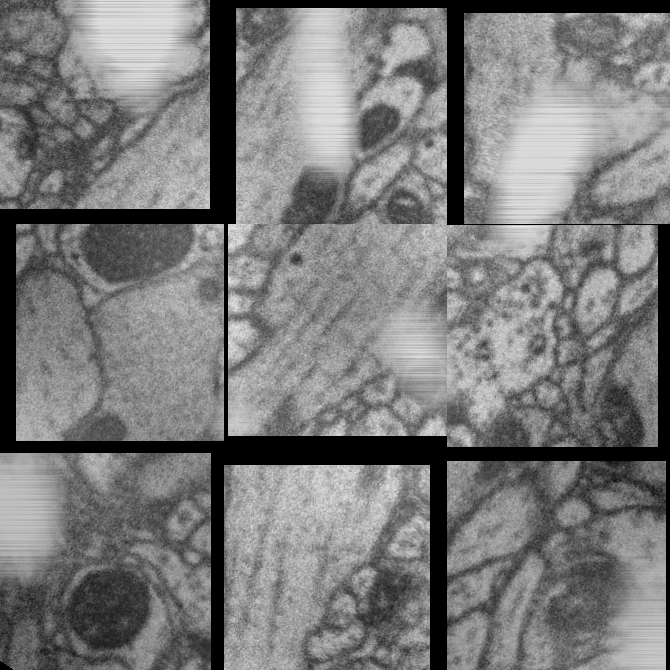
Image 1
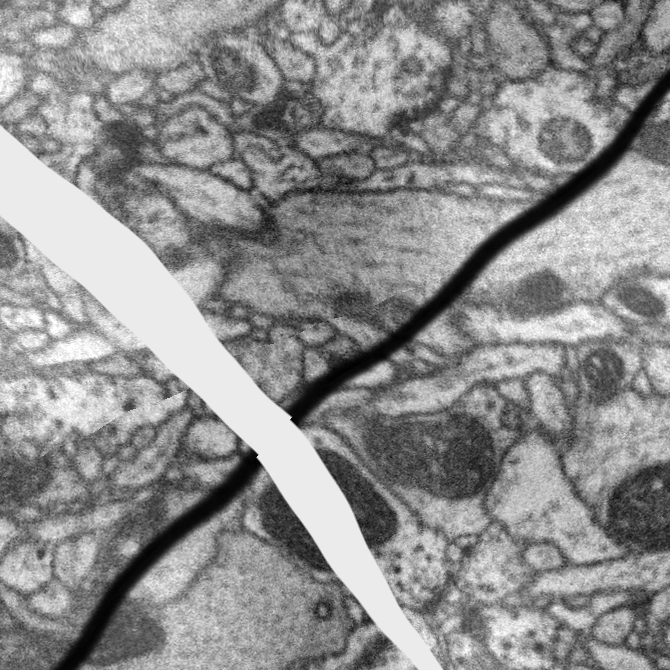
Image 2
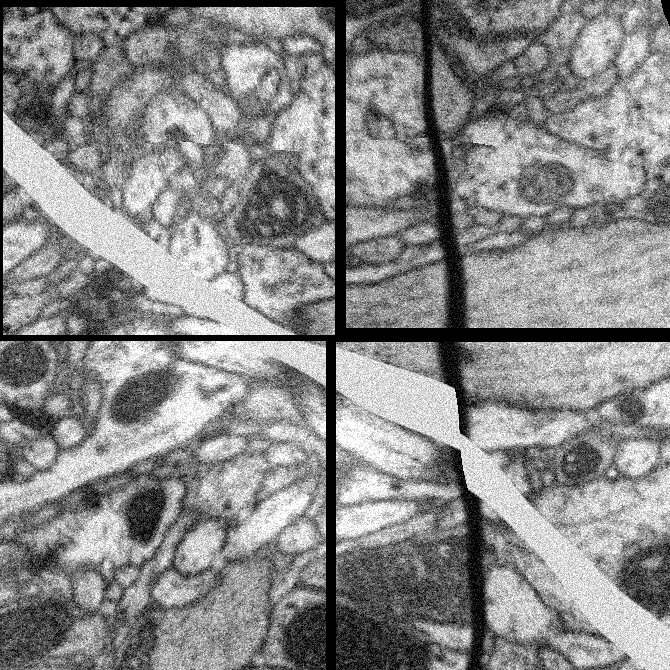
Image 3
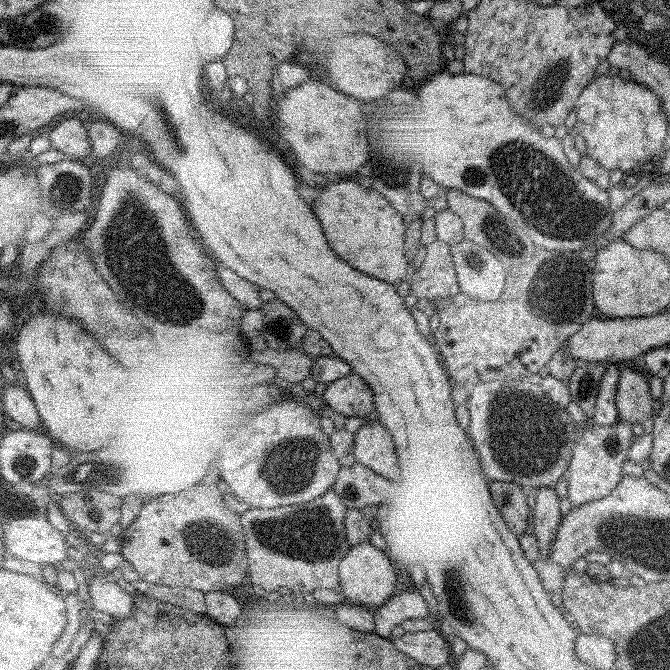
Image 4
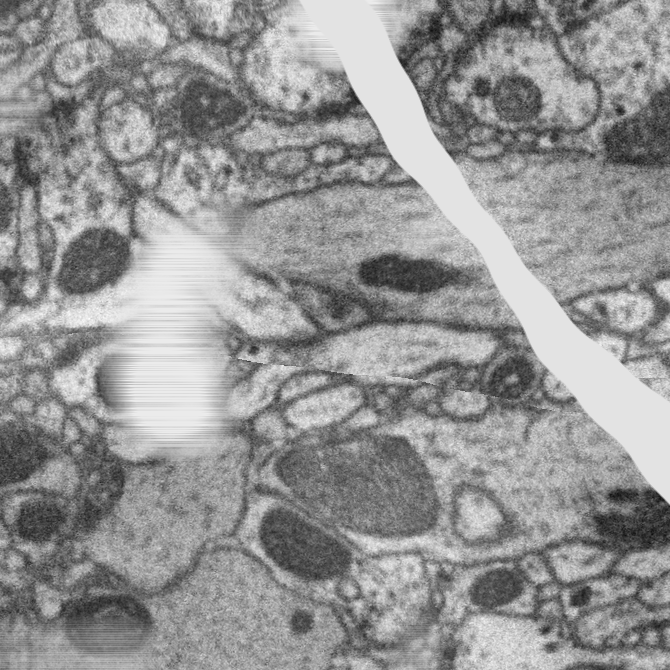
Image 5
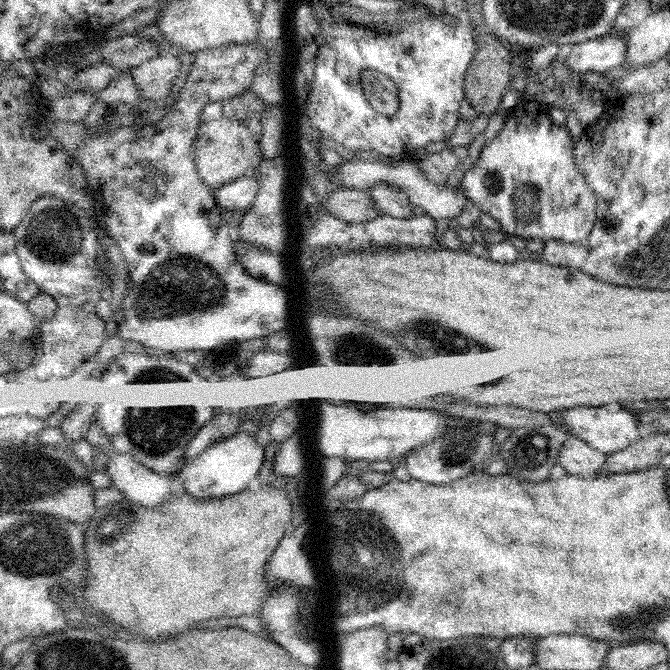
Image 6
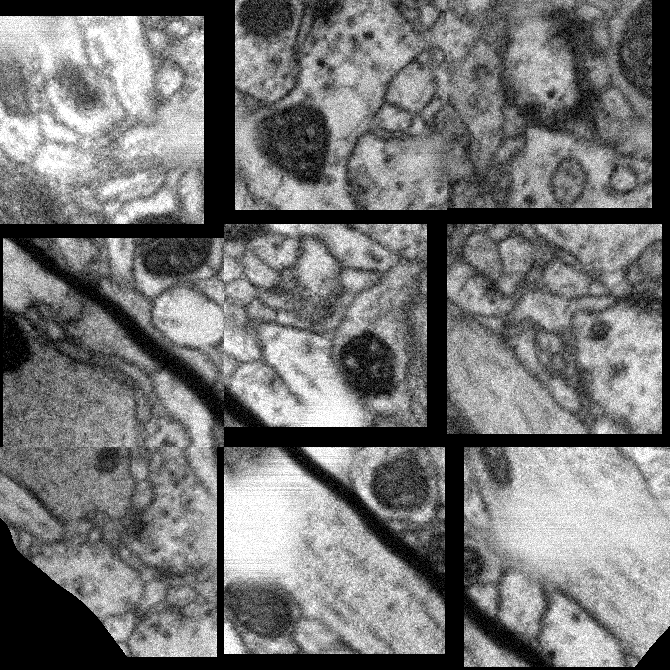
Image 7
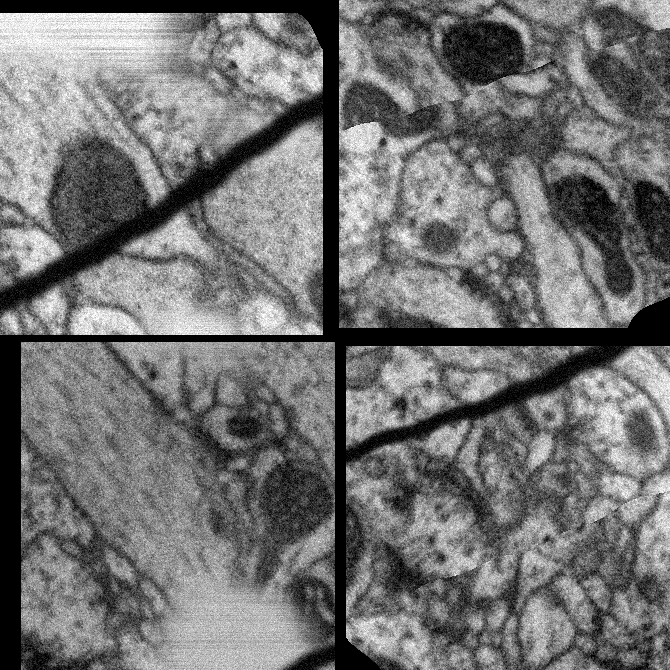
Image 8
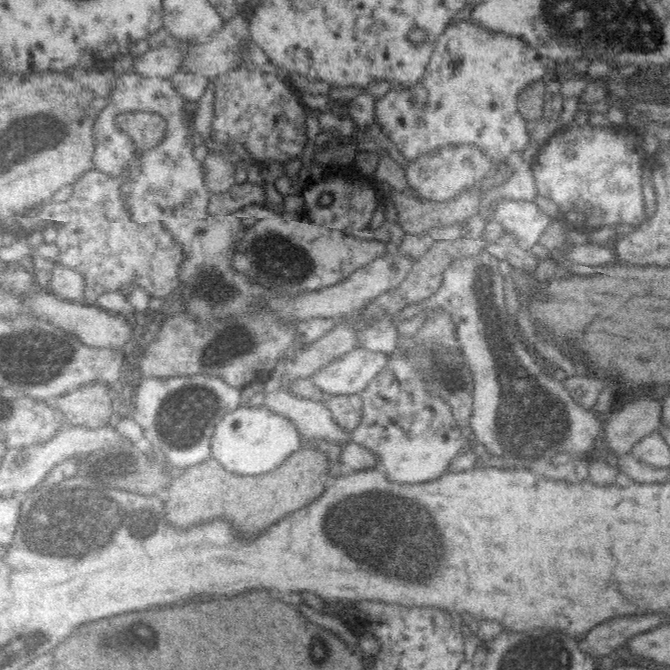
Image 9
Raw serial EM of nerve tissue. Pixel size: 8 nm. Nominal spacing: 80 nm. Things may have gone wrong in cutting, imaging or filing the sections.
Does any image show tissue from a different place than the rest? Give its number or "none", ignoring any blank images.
4

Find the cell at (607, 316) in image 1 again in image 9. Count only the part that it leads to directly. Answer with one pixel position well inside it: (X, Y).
(250, 441)

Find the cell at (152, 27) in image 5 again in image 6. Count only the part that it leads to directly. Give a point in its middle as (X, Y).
(204, 17)

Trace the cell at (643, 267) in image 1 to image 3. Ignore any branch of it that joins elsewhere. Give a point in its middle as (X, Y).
(274, 514)

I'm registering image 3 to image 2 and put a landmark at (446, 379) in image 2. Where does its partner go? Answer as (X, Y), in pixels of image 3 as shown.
(453, 514)

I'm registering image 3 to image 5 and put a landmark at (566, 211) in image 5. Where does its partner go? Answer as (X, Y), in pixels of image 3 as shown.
(623, 276)

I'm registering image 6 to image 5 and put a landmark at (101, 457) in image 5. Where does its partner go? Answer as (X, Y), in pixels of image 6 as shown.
(112, 496)

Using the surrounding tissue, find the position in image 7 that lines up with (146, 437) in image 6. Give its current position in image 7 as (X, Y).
(154, 246)

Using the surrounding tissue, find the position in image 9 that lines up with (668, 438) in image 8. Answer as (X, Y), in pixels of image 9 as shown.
(262, 276)

